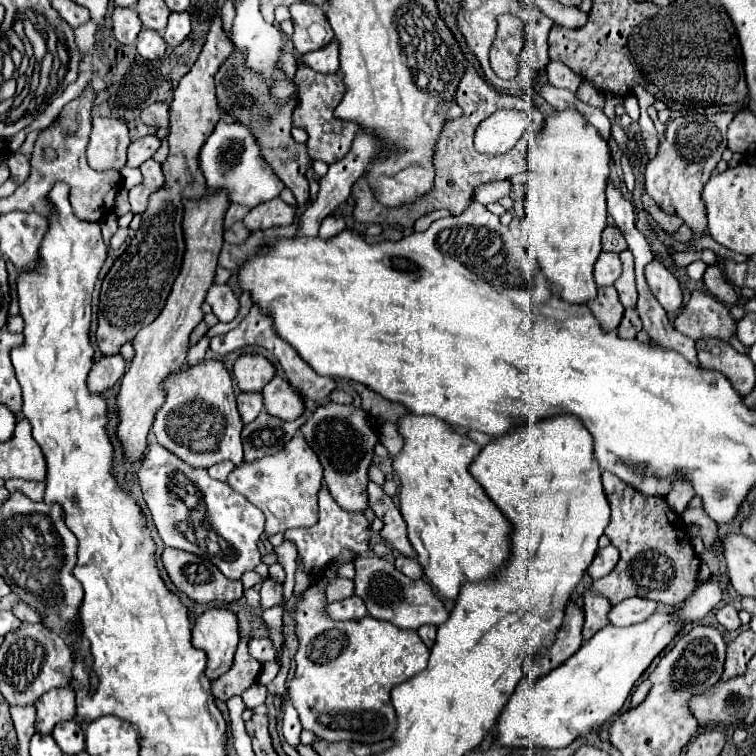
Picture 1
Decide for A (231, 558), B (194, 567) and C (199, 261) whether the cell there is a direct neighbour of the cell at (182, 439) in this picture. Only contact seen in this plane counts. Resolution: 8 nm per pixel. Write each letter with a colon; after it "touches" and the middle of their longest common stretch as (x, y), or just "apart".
A: touches (177, 456)
B: apart
C: touches (165, 398)

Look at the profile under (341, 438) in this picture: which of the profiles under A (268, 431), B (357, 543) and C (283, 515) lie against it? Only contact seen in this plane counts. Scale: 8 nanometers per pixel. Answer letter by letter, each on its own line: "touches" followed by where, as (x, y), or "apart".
A: touches (302, 425)
B: touches (338, 504)
C: touches (315, 453)

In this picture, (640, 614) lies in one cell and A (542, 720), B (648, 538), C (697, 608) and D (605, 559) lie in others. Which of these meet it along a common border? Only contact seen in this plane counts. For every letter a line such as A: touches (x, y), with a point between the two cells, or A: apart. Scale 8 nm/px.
A: touches (636, 623)
B: touches (637, 596)
C: apart
D: apart

